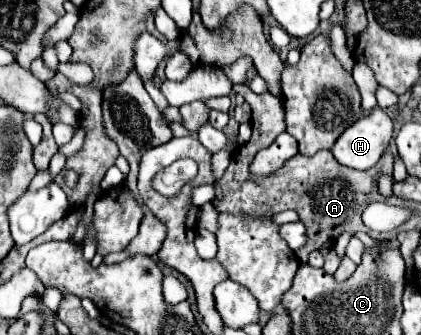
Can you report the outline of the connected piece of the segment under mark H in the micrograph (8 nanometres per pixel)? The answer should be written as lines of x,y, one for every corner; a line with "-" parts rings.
373,108
367,116
359,118
353,126
349,126
337,138
331,152
333,152
335,160
341,162
343,166
349,166
349,168
355,168
355,170
369,170
371,166
377,164
377,160
381,158
381,154
389,146
391,136
393,136
393,120
381,108

